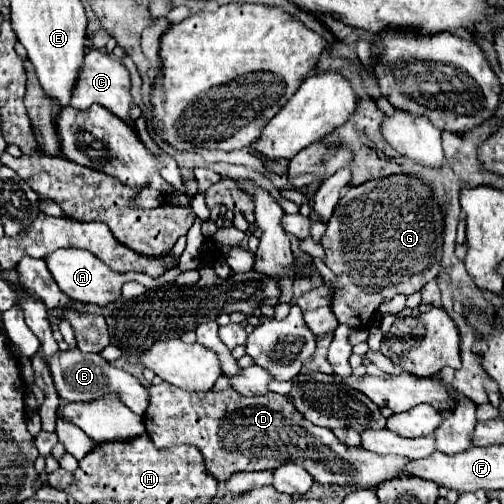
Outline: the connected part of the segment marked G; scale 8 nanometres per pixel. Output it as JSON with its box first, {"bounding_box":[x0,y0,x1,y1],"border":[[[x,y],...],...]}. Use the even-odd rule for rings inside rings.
{"bounding_box":[321,175,443,329],"border":[[[391,175],[373,179],[365,185],[345,189],[327,223],[321,245],[325,249],[323,261],[339,281],[339,295],[331,303],[337,321],[355,329],[367,329],[383,301],[393,299],[397,293],[411,295],[437,277],[443,249],[443,213],[433,203],[429,187],[417,177]]]}

